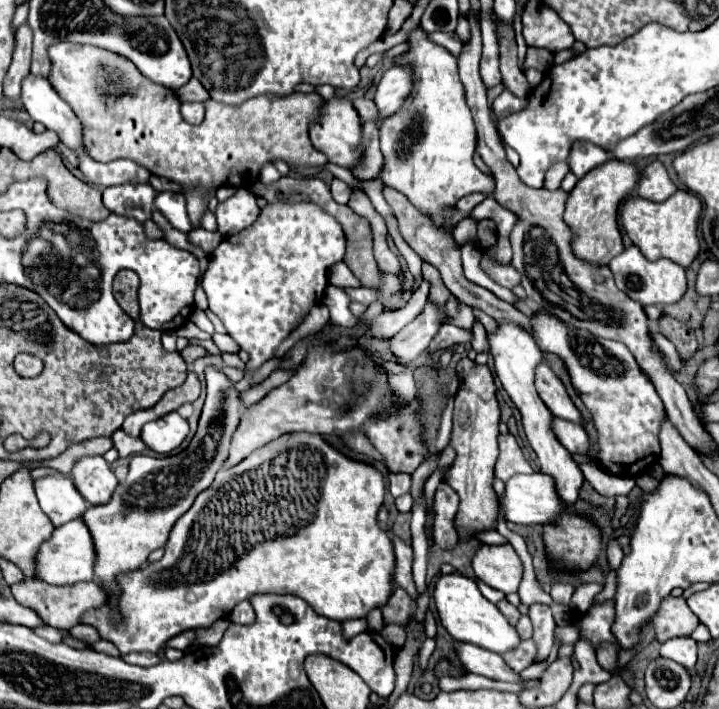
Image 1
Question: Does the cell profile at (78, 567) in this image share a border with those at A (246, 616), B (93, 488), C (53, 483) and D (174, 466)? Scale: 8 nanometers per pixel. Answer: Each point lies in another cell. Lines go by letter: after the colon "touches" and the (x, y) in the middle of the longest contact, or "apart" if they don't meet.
A: apart
B: apart
C: touches (69, 521)
D: touches (93, 546)

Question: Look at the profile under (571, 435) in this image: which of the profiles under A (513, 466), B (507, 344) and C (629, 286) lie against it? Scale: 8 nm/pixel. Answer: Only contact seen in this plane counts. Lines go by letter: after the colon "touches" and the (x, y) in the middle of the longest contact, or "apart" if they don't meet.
A: apart
B: touches (558, 439)
C: apart

